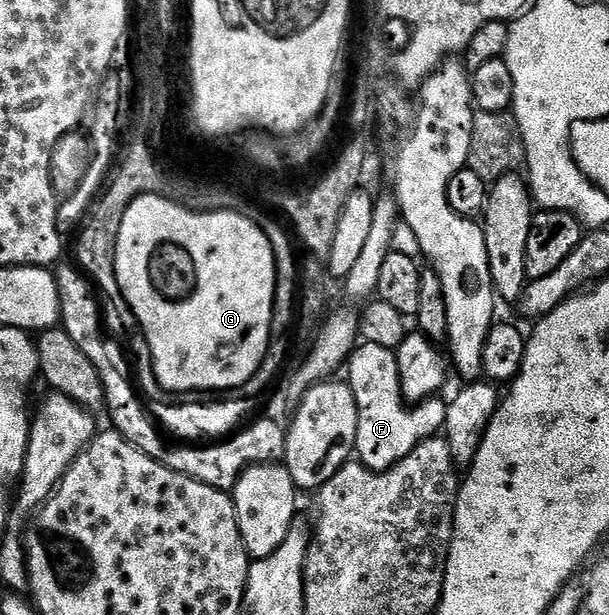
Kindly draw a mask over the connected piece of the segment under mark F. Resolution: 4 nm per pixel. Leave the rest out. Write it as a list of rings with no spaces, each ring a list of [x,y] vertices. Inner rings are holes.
[[[361,342],[353,347],[346,364],[346,382],[352,388],[354,401],[358,405],[358,437],[355,458],[372,471],[385,471],[402,457],[409,455],[424,439],[441,434],[446,421],[447,402],[433,397],[422,403],[409,405],[400,392],[400,378],[396,352],[382,349],[382,345]]]

